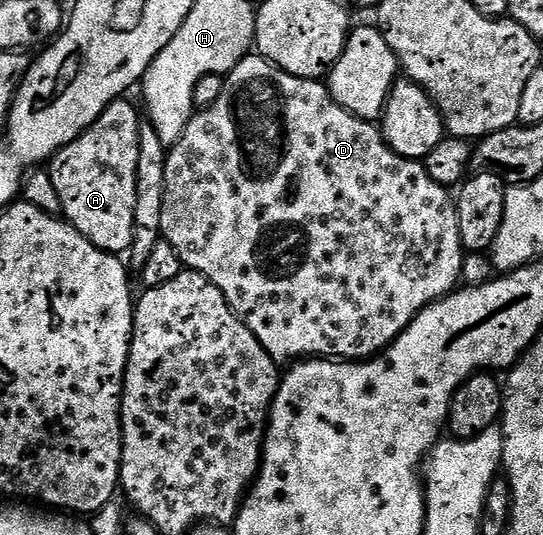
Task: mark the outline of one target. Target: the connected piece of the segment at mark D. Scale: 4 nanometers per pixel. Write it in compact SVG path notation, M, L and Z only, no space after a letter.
M256 53L249 54L228 74L218 99L209 107L197 110L180 140L168 148L163 192L159 230L163 242L174 245L187 270L197 271L216 286L238 321L254 333L277 365L288 365L305 357L335 357L340 361L373 358L412 324L419 311L457 290L464 274L466 252L458 233L453 192L438 185L426 173L423 162L395 155L386 145L379 126L351 115L338 105L321 80L294 77Z

